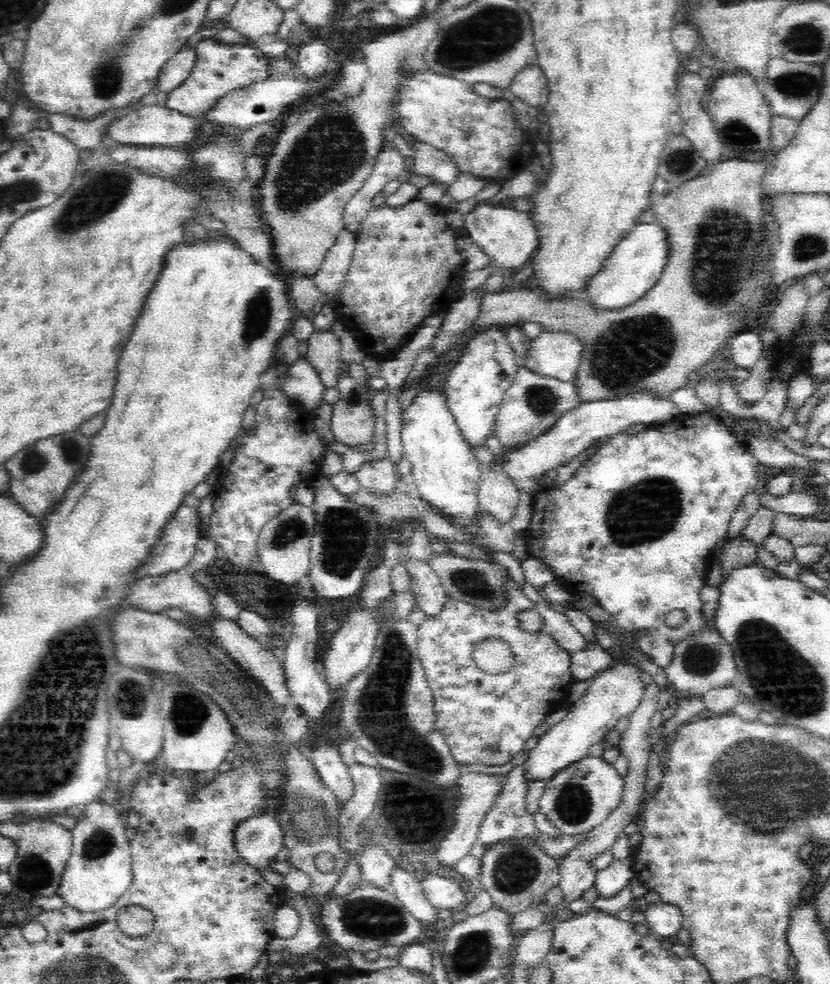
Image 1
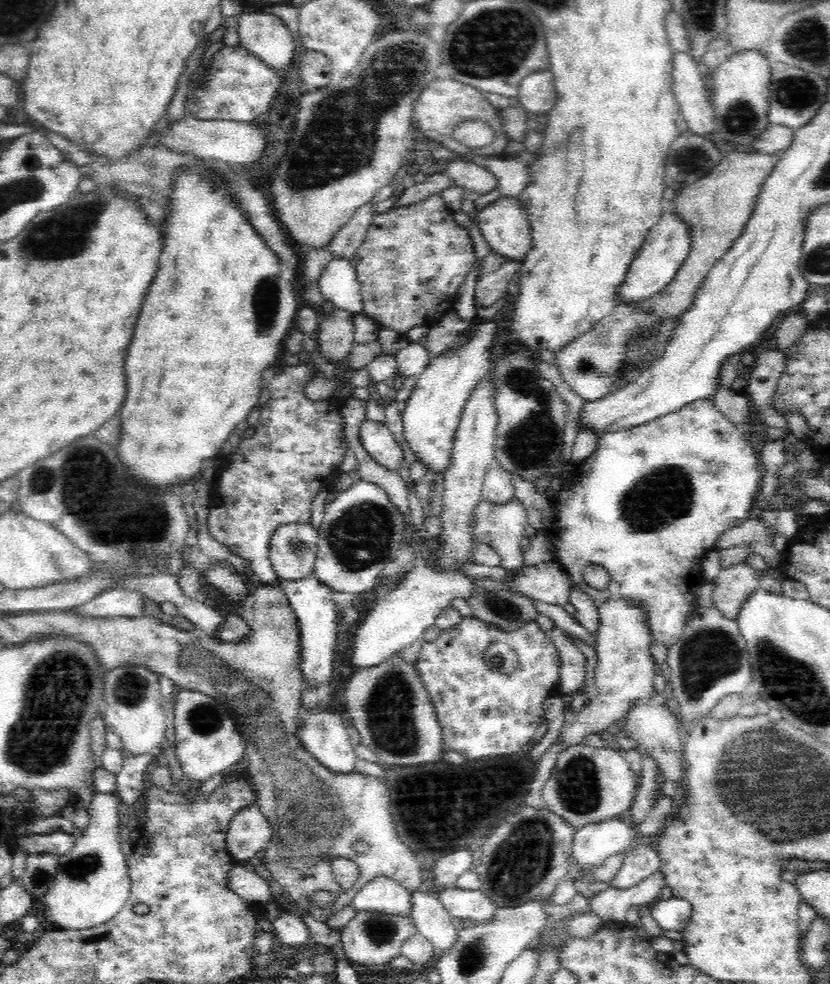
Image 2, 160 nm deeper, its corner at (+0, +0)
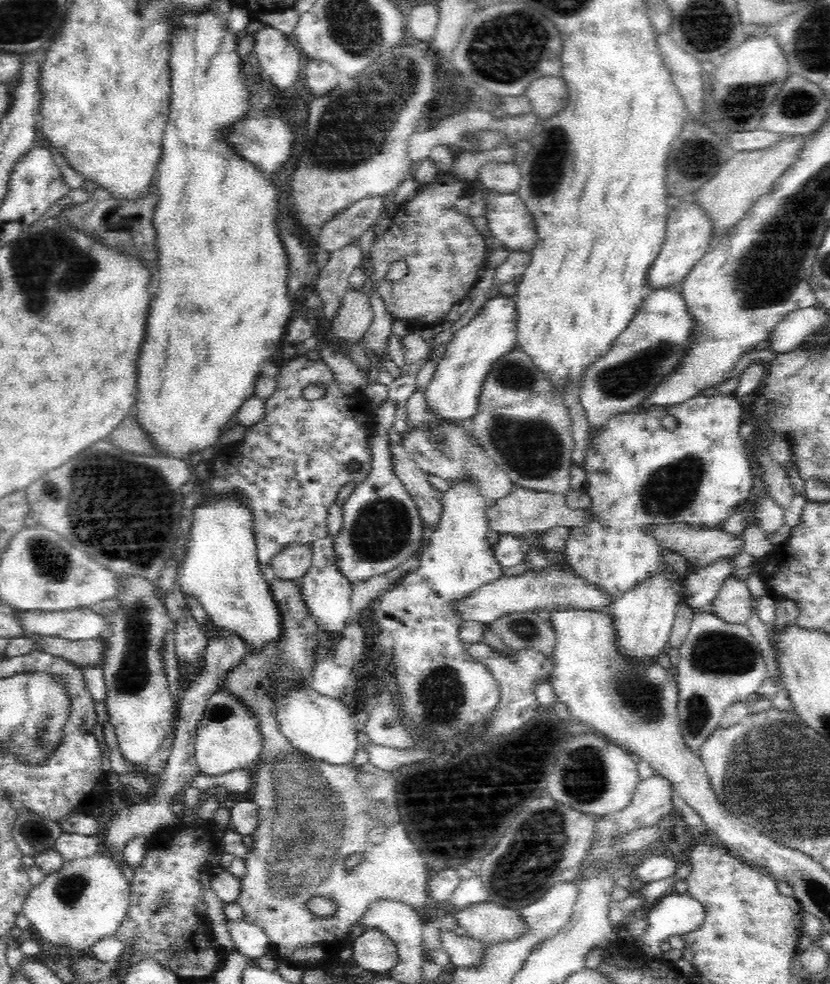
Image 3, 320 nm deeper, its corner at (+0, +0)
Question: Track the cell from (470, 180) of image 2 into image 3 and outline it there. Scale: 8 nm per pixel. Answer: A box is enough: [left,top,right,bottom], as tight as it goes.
[477,162,522,193]

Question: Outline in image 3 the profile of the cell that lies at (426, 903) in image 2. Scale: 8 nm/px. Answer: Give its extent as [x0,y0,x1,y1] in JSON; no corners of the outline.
[440,930,484,968]

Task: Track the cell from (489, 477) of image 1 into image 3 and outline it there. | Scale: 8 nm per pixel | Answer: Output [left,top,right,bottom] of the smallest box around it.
[402,390,515,502]

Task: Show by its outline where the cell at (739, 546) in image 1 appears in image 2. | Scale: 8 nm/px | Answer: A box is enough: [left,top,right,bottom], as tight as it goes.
[713,562,760,619]

